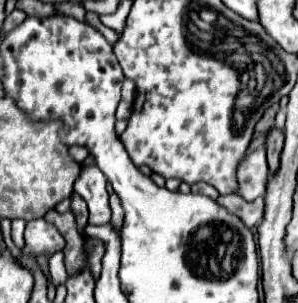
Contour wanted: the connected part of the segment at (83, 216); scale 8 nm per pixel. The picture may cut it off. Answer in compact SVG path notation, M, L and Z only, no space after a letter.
M73 194L73 196L71 196L71 200L73 200L73 206L71 206L71 210L75 212L75 218L77 218L79 232L83 234L83 228L87 226L87 214L89 214L87 204L85 204L85 200L83 200L79 194Z

